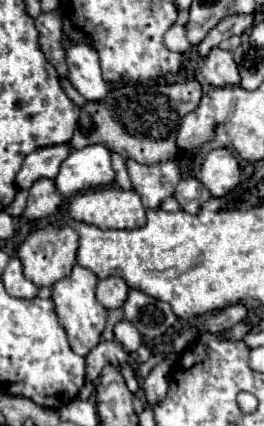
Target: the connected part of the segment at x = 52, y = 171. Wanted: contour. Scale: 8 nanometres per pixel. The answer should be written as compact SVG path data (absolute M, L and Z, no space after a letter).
M51 145L29 153L17 173L17 187L29 189L37 179L55 179L55 175L59 173L59 165L69 155L69 151L69 145Z

